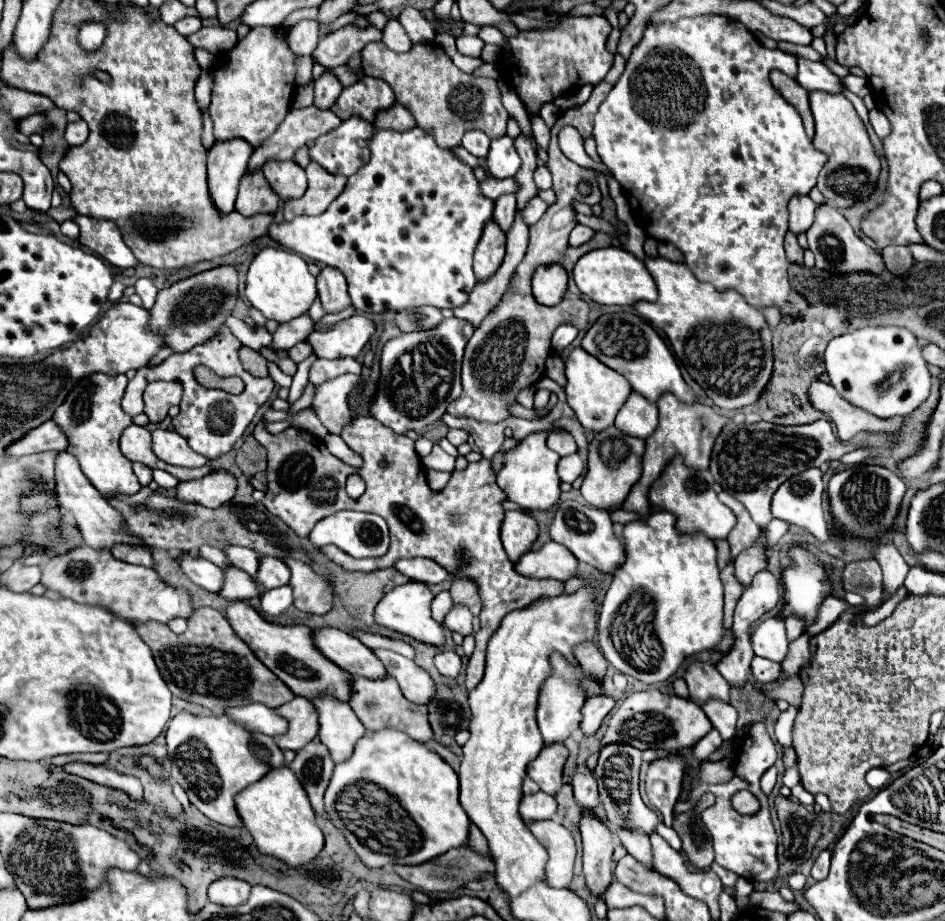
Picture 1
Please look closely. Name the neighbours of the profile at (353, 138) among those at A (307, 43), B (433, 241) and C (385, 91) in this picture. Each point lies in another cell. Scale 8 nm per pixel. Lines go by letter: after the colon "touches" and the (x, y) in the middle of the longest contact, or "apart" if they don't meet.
A: apart
B: touches (370, 155)
C: touches (361, 117)

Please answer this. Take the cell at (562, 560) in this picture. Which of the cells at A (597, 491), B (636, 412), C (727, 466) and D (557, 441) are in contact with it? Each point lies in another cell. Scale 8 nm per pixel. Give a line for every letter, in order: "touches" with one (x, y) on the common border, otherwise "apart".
A: apart
B: apart
C: apart
D: apart

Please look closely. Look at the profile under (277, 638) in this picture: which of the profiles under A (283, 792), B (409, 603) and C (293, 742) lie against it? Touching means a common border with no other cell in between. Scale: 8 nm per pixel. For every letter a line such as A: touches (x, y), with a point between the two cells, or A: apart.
A: apart
B: apart
C: touches (303, 697)

